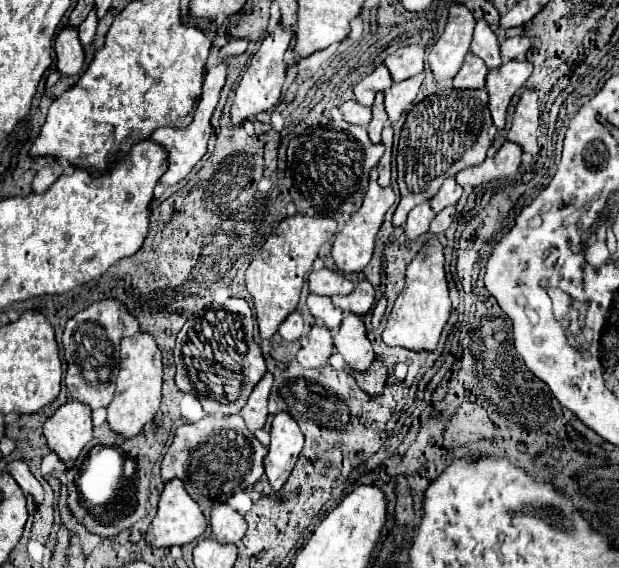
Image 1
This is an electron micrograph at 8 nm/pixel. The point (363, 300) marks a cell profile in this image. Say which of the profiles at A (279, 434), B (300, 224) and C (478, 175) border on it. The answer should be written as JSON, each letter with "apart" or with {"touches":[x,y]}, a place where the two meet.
{"A":"apart","B":"apart","C":"apart"}

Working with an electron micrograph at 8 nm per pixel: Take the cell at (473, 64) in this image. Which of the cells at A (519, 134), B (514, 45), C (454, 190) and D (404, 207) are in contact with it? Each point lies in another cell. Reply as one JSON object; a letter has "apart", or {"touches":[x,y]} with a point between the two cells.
{"A":"apart","B":"apart","C":"apart","D":{"touches":[467,88]}}

